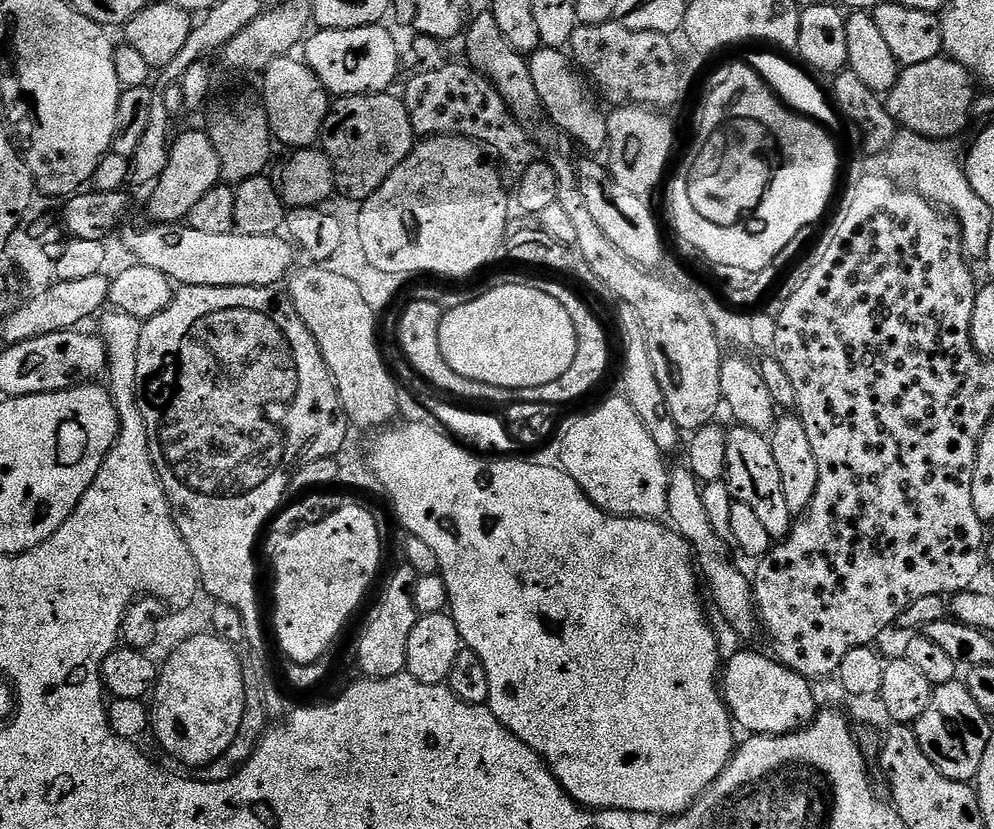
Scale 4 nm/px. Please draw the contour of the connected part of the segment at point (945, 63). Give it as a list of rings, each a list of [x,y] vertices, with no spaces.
[[[937,58],[909,64],[901,71],[891,92],[887,93],[888,112],[897,125],[928,139],[956,138],[973,115],[973,101],[978,96],[975,87],[972,73],[957,60]]]

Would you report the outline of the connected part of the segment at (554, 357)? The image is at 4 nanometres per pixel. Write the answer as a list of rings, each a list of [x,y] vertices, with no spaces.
[[[500,284],[497,288],[489,290],[485,296],[480,296],[477,300],[472,300],[469,304],[460,304],[456,309],[445,311],[440,329],[438,330],[438,346],[442,346],[442,358],[450,362],[450,370],[458,370],[462,378],[470,378],[474,382],[489,384],[495,388],[511,388],[513,390],[523,390],[526,388],[541,388],[558,378],[562,378],[570,370],[570,366],[576,357],[576,338],[578,333],[574,330],[574,322],[570,322],[570,314],[554,298],[548,295],[547,291],[531,288],[528,284]]]

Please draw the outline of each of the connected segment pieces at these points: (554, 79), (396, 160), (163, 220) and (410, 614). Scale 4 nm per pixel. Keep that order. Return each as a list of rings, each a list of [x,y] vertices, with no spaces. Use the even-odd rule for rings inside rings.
[[[539,47],[530,56],[530,67],[532,70],[532,81],[538,90],[538,98],[542,105],[543,111],[553,120],[555,127],[559,129],[565,137],[571,138],[577,145],[584,148],[603,149],[608,143],[608,116],[606,112],[596,105],[594,97],[588,93],[585,77],[578,71],[577,65],[573,63],[567,55],[558,48]]]
[[[385,91],[345,96],[331,105],[324,119],[319,143],[324,155],[334,165],[340,196],[349,201],[363,202],[373,196],[378,186],[390,178],[392,171],[412,153],[417,143],[408,108],[399,95],[392,95]]]
[[[207,131],[200,132],[184,132],[180,137],[173,139],[170,144],[171,155],[168,165],[162,171],[160,177],[155,180],[152,189],[152,197],[148,200],[148,212],[152,215],[153,221],[161,224],[174,224],[183,221],[190,214],[190,210],[194,210],[194,206],[206,195],[208,191],[215,188],[221,183],[220,175],[220,159],[218,158],[218,150],[214,150],[214,142],[208,136]]]
[[[406,562],[401,563],[401,568],[389,578],[388,585],[381,590],[380,597],[376,600],[376,605],[369,610],[368,617],[364,620],[364,629],[360,632],[360,645],[356,648],[356,660],[360,663],[360,668],[364,671],[363,675],[365,677],[373,680],[385,680],[391,676],[401,675],[407,669],[410,630],[414,630],[418,619],[415,598],[412,596],[417,579],[416,571]]]

